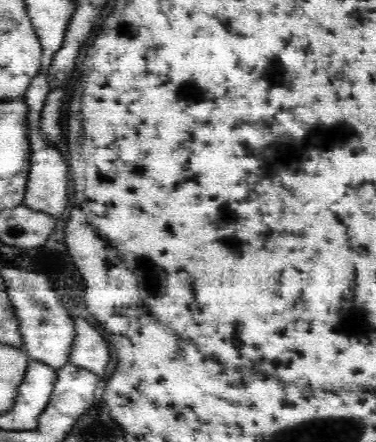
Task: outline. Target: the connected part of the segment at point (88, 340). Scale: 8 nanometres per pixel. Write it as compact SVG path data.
M74 318L75 336L71 344L69 363L92 371L101 380L110 360L110 350L98 328L88 318Z

